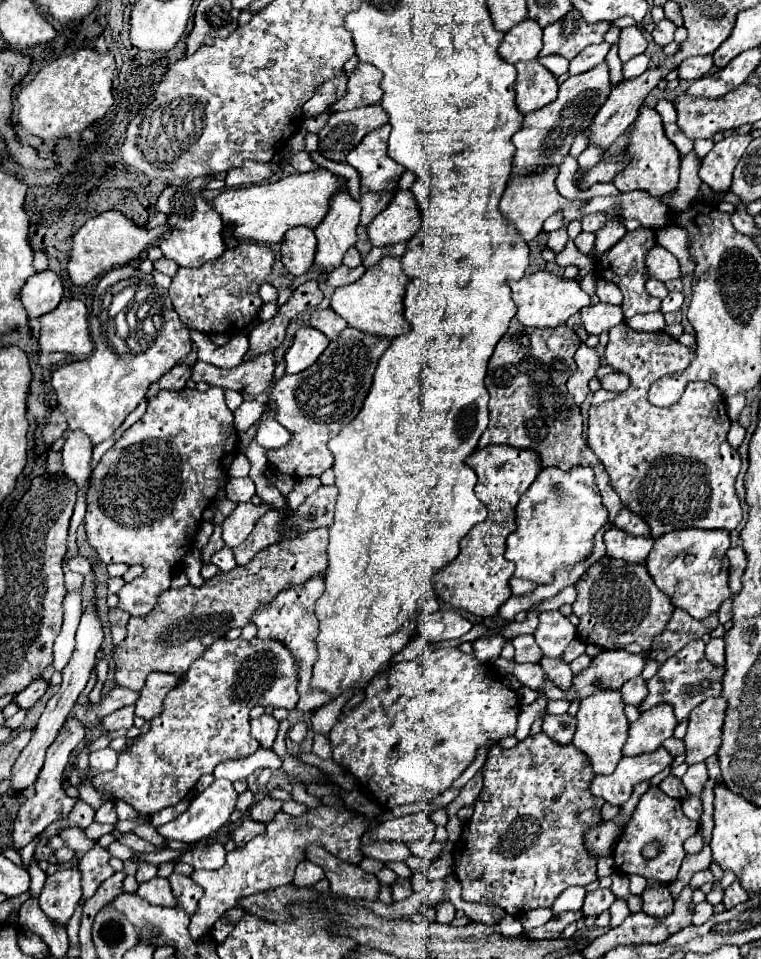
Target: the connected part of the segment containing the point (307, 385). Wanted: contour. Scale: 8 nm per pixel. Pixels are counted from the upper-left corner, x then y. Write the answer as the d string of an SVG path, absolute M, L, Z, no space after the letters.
M347 326L335 340L329 342L325 352L313 366L297 374L285 374L275 382L269 400L277 404L277 420L293 434L293 438L279 450L269 450L269 464L289 476L319 476L333 466L333 456L327 442L337 436L343 424L351 422L363 406L371 388L373 372L379 356L391 344L389 338L367 336Z

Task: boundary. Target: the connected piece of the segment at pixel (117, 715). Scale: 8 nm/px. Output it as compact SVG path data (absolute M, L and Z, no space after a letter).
M127 706L127 708L119 708L113 714L105 716L103 724L109 730L121 730L121 728L129 730L133 728L133 720L135 720L135 706Z

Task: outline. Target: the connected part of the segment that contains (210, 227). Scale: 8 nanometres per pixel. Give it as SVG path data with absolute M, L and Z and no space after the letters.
M195 178L191 182L183 182L177 186L171 184L163 190L163 194L157 200L157 210L167 214L169 224L173 224L173 230L163 236L159 248L163 250L165 258L171 258L179 266L187 266L187 268L199 268L201 264L217 260L227 250L221 236L223 232L221 216L201 196L203 186L205 186L205 178Z

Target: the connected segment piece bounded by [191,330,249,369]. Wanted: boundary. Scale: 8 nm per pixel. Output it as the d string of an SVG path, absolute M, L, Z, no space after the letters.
M191 330L191 340L197 344L199 348L199 360L203 362L211 362L211 364L220 368L233 368L237 364L241 364L243 356L247 354L249 348L249 340L245 334L237 334L231 338L231 342L227 346L213 346L207 334L199 334L195 330Z

